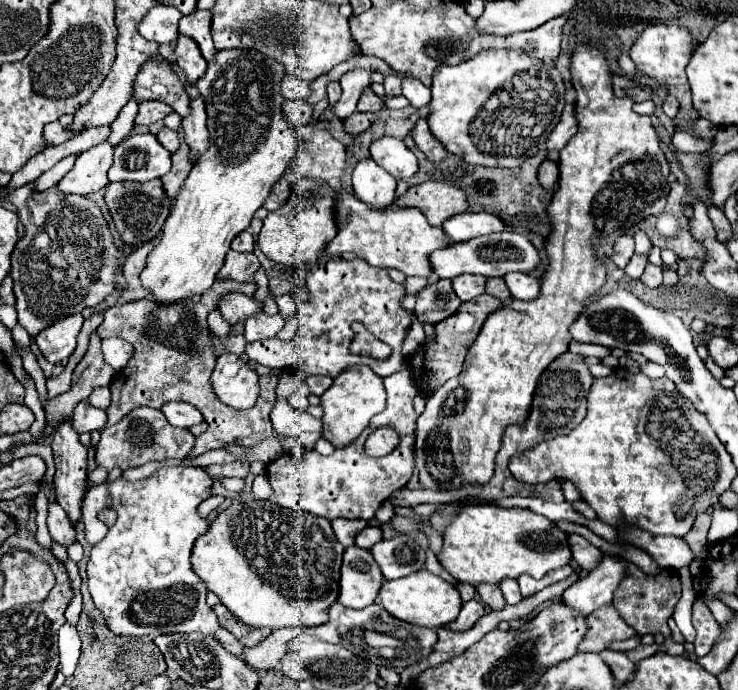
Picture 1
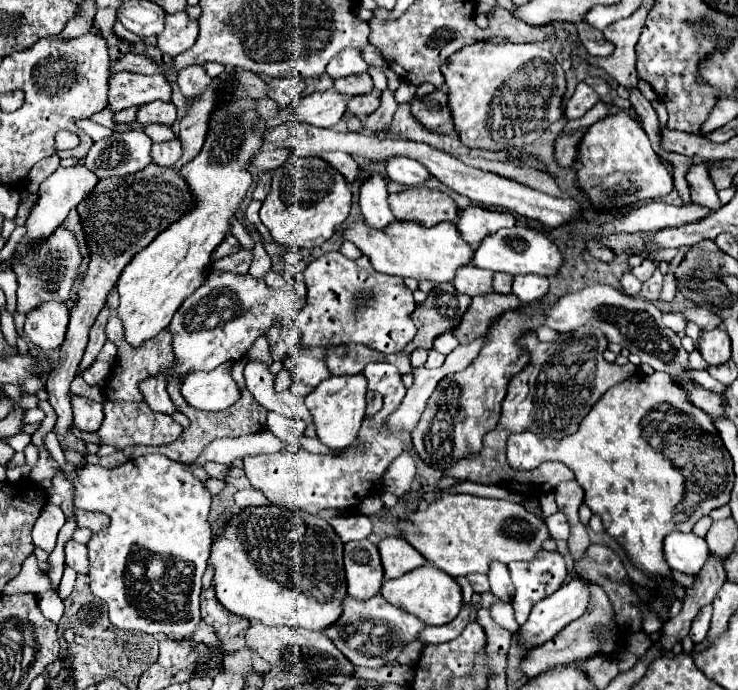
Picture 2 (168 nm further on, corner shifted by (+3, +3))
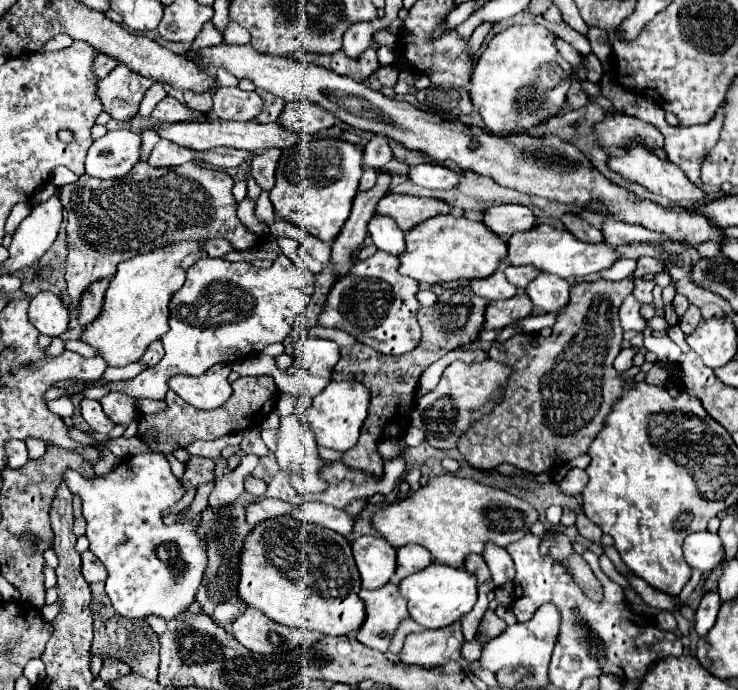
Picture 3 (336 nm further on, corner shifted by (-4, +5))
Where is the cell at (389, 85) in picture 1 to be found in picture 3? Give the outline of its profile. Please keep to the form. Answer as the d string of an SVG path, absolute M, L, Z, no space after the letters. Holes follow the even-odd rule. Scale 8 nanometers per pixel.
M374 134L370 142L364 146L364 164L372 168L382 168L392 158L392 150L388 146L388 138L382 134Z

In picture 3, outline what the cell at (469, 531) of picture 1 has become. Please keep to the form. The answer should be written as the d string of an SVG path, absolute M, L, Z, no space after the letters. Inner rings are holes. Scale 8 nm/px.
M438 474L412 496L380 508L372 516L372 522L394 548L420 544L436 562L460 568L470 554L482 554L488 542L506 548L508 544L522 540L530 534L532 524L538 522L538 512L526 500L498 488L462 480L454 474Z

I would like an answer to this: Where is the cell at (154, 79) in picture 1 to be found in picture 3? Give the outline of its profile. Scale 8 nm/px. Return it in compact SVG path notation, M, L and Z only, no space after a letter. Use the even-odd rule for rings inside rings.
M118 64L106 78L100 80L100 100L104 102L104 112L108 112L114 120L134 118L146 90L154 82L156 80L140 78L140 74L128 66Z

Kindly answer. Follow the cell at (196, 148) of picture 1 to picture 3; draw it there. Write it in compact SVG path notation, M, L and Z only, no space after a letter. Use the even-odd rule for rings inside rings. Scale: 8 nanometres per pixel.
M208 22L208 26L204 26L204 30L200 32L200 38L196 38L196 42L192 42L190 52L192 52L192 54L198 54L202 48L220 46L222 42L224 42L224 38L220 36L220 32L214 28L212 22Z

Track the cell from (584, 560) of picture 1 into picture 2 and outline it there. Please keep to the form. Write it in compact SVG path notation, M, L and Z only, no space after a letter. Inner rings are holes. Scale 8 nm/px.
M557 512L557 514L551 514L547 520L545 520L545 524L547 524L547 528L549 528L549 532L551 532L551 536L555 538L555 540L567 540L569 538L569 522L567 522L567 518L561 514L561 512Z

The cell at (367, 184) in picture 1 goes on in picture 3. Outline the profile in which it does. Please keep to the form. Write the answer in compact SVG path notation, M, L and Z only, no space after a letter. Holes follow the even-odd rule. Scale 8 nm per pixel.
M374 212L372 220L368 224L368 232L380 250L394 254L394 256L398 256L400 250L404 250L404 232L396 226L394 218Z

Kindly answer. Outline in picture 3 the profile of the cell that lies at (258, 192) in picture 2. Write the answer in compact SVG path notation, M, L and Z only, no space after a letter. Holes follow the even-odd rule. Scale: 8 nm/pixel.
M270 148L270 150L264 150L262 154L258 154L252 160L250 172L252 172L256 184L262 190L272 190L272 186L274 186L274 170L276 170L278 158L280 158L280 150Z

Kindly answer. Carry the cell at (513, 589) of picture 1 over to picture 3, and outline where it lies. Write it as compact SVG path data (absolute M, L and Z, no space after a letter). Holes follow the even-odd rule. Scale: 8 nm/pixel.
M488 546L488 550L484 550L484 560L490 568L492 582L496 586L504 586L514 580L516 568L514 568L514 562L506 550L500 550L498 546Z

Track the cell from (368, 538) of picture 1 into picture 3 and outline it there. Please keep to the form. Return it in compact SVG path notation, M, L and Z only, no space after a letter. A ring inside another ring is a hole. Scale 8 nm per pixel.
M304 502L300 508L296 508L294 512L290 512L294 518L298 518L300 522L312 522L312 524L320 524L324 528L330 528L334 532L340 532L342 536L348 536L354 532L354 524L356 524L356 516L348 514L346 510L338 510L334 506L322 504L322 502Z

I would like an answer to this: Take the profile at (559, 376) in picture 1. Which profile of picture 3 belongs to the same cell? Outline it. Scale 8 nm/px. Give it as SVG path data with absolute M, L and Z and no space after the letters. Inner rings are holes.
M624 278L620 282L608 282L608 280L596 280L596 282L582 282L582 284L576 284L570 288L570 302L568 302L568 308L566 312L556 320L556 324L552 326L552 336L550 338L538 338L538 334L514 334L512 338L508 338L506 342L494 342L492 348L488 350L488 354L492 358L496 358L498 362L504 362L504 364L510 364L514 366L514 372L512 372L512 378L508 380L508 388L502 396L502 402L486 416L482 418L480 422L476 422L476 426L472 426L472 430L468 434L464 434L464 438L460 438L460 454L464 458L464 462L472 468L478 468L478 470L492 470L504 462L520 468L520 470L526 470L526 472L534 472L534 474L542 474L542 472L550 472L550 470L558 470L562 468L564 464L572 462L576 456L584 454L592 442L592 438L598 434L600 426L604 424L604 418L612 406L612 402L616 402L616 398L622 396L624 392L624 384L634 384L634 378L628 378L624 380L622 374L614 368L614 358L620 354L620 344L622 344L622 326L620 326L620 320L618 320L618 308L620 304L624 302L626 296L630 296L634 290L634 278Z

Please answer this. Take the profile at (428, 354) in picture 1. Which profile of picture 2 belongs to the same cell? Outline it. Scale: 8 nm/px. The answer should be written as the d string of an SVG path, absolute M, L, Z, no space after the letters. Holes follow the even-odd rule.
M513 294L475 296L459 328L455 328L453 334L459 338L459 342L473 342L475 338L483 336L501 314L517 308L521 308L521 300L517 300L517 296Z

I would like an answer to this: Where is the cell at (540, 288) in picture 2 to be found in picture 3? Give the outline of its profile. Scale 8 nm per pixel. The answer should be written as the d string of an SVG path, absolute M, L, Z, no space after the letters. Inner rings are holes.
M538 274L526 288L526 294L540 312L558 310L560 306L568 304L568 292L568 280L556 278L554 274Z

